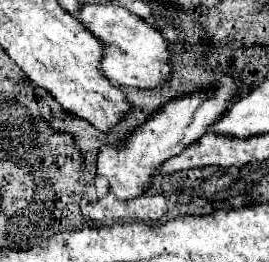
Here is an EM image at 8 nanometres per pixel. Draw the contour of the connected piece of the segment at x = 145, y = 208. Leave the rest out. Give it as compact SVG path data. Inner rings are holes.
M107 194L101 200L81 206L85 218L95 222L105 220L157 220L167 212L167 198L163 194L141 194L133 200L119 200Z

